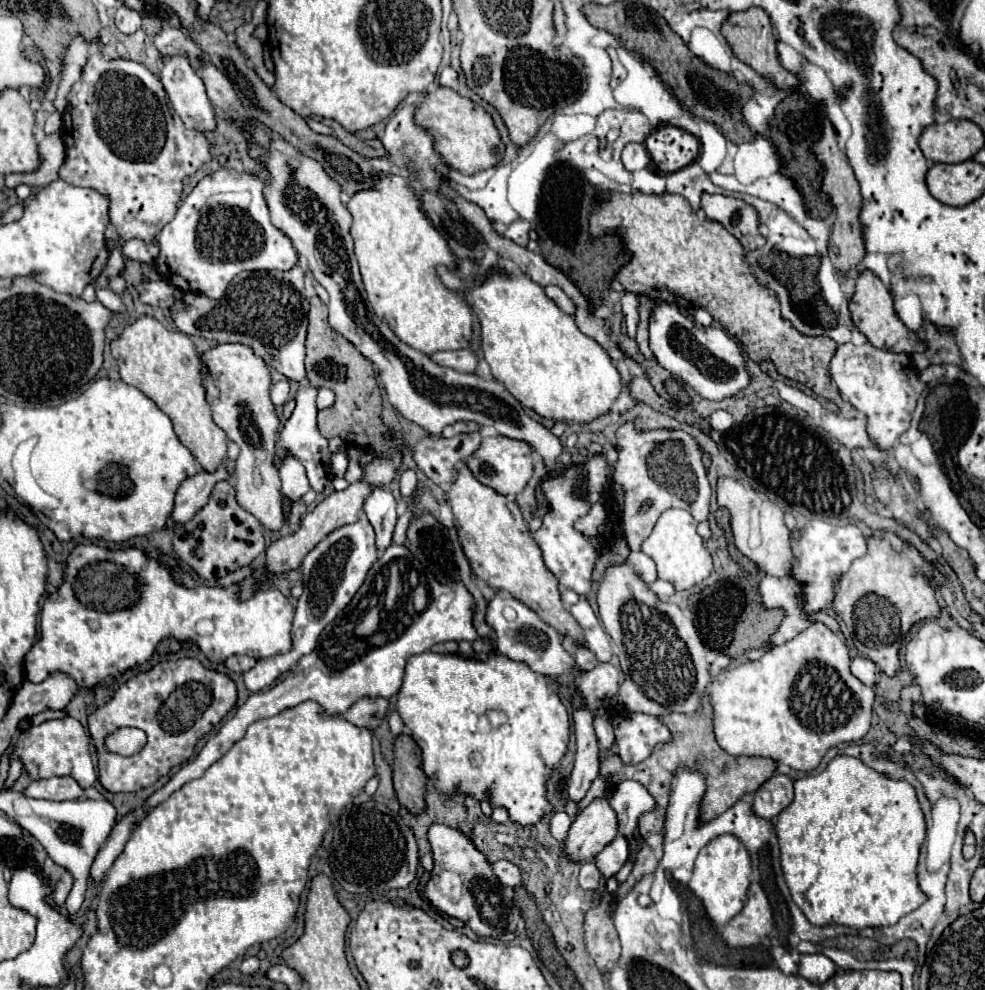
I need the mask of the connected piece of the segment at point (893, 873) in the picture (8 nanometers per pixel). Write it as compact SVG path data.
M838 754L820 774L798 778L794 782L794 800L780 812L776 832L784 880L792 900L816 926L890 926L928 898L918 884L918 858L926 824L916 790L908 780L876 772L860 758Z

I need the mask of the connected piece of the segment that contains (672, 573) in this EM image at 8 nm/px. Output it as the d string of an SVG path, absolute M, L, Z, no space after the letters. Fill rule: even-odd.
M672 508L672 510L666 510L658 518L652 534L642 544L642 552L648 554L656 562L658 578L670 582L676 590L688 590L688 588L696 586L712 570L712 556L706 550L702 538L698 536L696 526L698 526L698 522L686 510Z

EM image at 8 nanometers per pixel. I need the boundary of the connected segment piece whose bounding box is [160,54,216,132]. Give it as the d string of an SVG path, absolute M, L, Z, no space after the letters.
M176 54L164 60L160 70L160 80L170 98L174 112L184 120L188 128L196 130L212 130L214 108L204 90L204 82L198 72L190 66L188 56Z

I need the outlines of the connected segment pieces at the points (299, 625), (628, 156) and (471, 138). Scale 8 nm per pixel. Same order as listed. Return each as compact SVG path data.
M364 514L360 516L358 522L340 526L334 532L330 532L314 550L306 554L306 558L300 564L300 572L304 580L304 594L298 600L294 626L292 626L294 648L288 654L258 660L254 668L244 672L244 684L250 692L260 692L268 688L274 680L282 678L304 654L310 654L314 650L320 632L338 616L340 610L344 610L344 606L348 606L348 602L352 600L356 590L362 586L376 558L378 554L376 554L374 530Z
M630 142L622 150L622 162L624 162L626 170L634 172L634 170L650 166L650 154L642 142Z
M432 88L416 112L416 124L428 126L428 130L432 130L432 136L436 138L436 150L450 168L462 174L476 174L494 168L504 158L504 142L492 116L480 104L460 96L452 88Z

